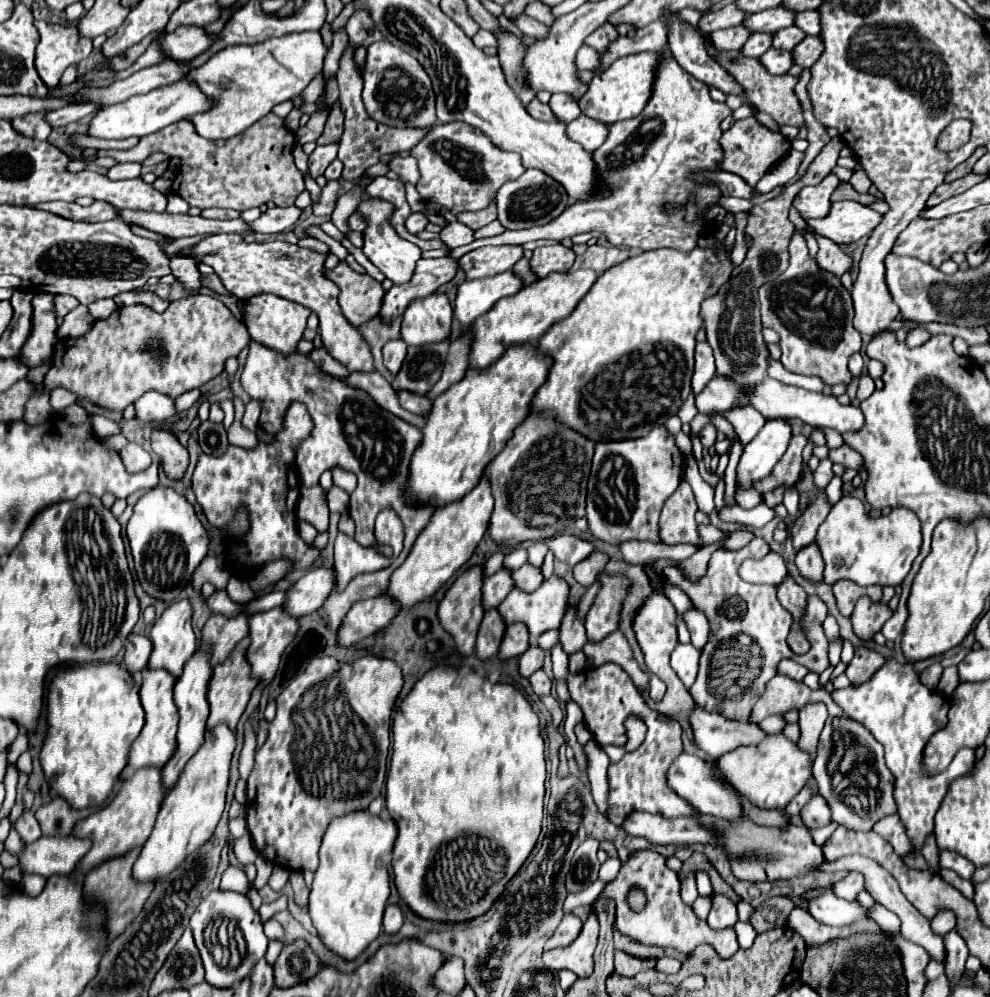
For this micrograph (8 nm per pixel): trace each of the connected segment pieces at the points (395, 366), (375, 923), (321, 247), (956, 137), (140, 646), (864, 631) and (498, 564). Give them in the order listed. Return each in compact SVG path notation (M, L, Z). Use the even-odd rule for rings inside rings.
M401 339L389 341L389 343L385 343L385 347L383 347L385 367L387 367L393 375L397 375L397 371L401 369L401 363L403 363L405 355L407 355L407 345L405 345L405 341L401 341Z
M351 811L329 823L319 849L319 869L315 871L309 915L321 941L345 959L355 959L379 933L389 899L389 869L385 857L391 855L397 839L393 819L381 819L369 811Z
M305 237L305 239L299 241L299 245L311 249L311 251L317 251L317 253L325 253L325 251L329 251L329 247L327 247L323 241L315 239L315 237Z
M955 119L955 121L951 121L951 125L945 131L941 131L941 135L937 139L937 149L941 149L941 151L959 149L961 145L965 145L969 141L969 133L971 133L971 123L965 119Z
M131 633L125 641L125 667L129 673L139 673L147 667L151 655L151 641L145 635Z
M859 599L855 611L851 615L853 629L861 639L871 639L881 625L891 617L891 609L887 603L873 603L871 599Z
M493 553L485 563L485 575L499 571L503 567L503 559L505 559L505 553Z

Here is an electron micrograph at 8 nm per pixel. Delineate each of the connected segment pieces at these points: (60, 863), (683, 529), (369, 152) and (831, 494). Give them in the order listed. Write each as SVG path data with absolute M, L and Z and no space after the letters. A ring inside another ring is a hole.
M71 835L57 839L39 837L19 855L19 869L23 875L67 875L75 869L75 863L89 851L89 847L89 839L77 839Z
M677 487L677 491L667 499L659 519L663 543L701 545L701 539L697 535L695 511L697 511L697 503L695 503L691 487Z
M349 45L341 57L339 63L339 73L337 73L337 83L339 83L339 99L341 99L341 111L345 115L345 131L341 137L341 145L339 145L339 159L343 163L343 175L341 179L345 181L357 181L361 179L361 175L365 173L365 169L369 169L371 165L375 165L379 161L381 155L385 153L397 153L397 151L407 151L411 147L415 147L423 135L427 133L427 129L397 129L397 127L387 127L381 125L377 121L373 121L361 101L361 75L355 69L353 63L353 45Z
M835 475L835 477L831 479L831 483L827 485L827 497L829 497L829 503L831 503L831 505L835 505L835 503L841 499L841 483L843 483L841 477Z

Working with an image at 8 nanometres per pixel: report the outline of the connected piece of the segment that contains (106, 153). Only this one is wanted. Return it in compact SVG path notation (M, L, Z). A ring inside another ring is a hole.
M273 113L259 119L241 135L225 141L209 141L197 135L193 123L173 123L153 135L147 135L129 150L98 150L97 157L111 157L119 163L142 163L154 152L169 153L181 159L181 167L173 179L173 191L191 207L211 209L251 209L273 201L277 207L291 207L297 195L305 189L303 175L293 163L295 133L283 125L285 121Z

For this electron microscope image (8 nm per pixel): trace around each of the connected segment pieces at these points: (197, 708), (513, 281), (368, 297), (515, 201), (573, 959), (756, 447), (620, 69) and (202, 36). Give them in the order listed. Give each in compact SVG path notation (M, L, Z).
M207 653L193 655L185 663L185 669L183 669L181 679L177 679L177 683L175 683L175 705L179 709L179 731L177 731L177 749L175 749L173 757L161 769L161 781L163 781L163 787L165 789L171 789L177 783L177 779L179 779L185 763L197 753L197 749L203 743L205 723L207 723L207 717L209 717L207 683L211 679L211 673L213 673L213 667L209 665L209 655Z
M511 271L499 273L495 277L473 279L459 285L457 299L453 303L453 315L459 323L471 325L479 315L489 311L501 297L513 295L521 289L521 279Z
M339 261L335 269L323 267L323 275L339 287L341 311L353 327L359 327L379 313L381 299L385 295L385 289L379 281L353 271L347 261Z
M527 169L517 181L509 181L499 189L495 203L499 221L505 229L527 229L535 225L545 225L561 215L561 211L565 211L565 207L569 205L569 195L553 177L545 175L539 169Z
M591 907L591 913L587 917L587 921L583 923L583 929L579 933L579 937L561 949L551 949L543 953L543 965L549 969L571 969L575 971L579 977L587 977L593 973L593 949L597 945L597 937L599 937L600 925L597 921L597 913L595 907Z
M773 419L745 445L737 465L735 487L753 489L753 483L771 475L777 461L787 451L791 439L791 427L785 419Z
M635 53L617 59L607 71L593 77L587 93L579 99L581 113L603 123L617 123L637 117L649 99L657 63L659 63L659 53Z
M185 25L177 27L173 33L167 33L161 45L171 59L195 59L197 55L205 53L215 41L217 35L209 35L205 27Z

